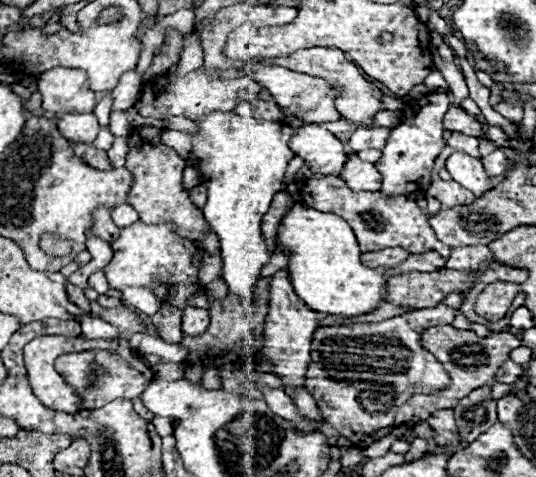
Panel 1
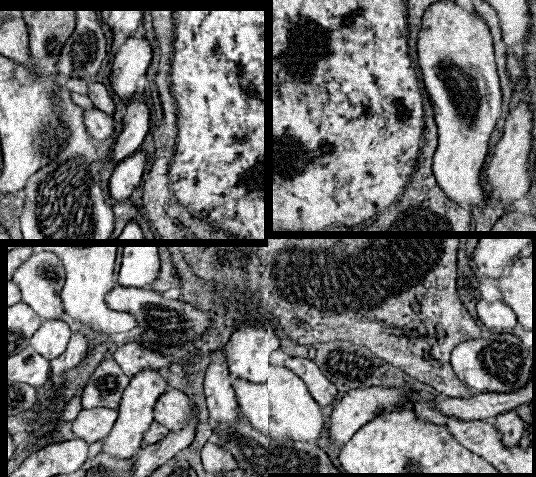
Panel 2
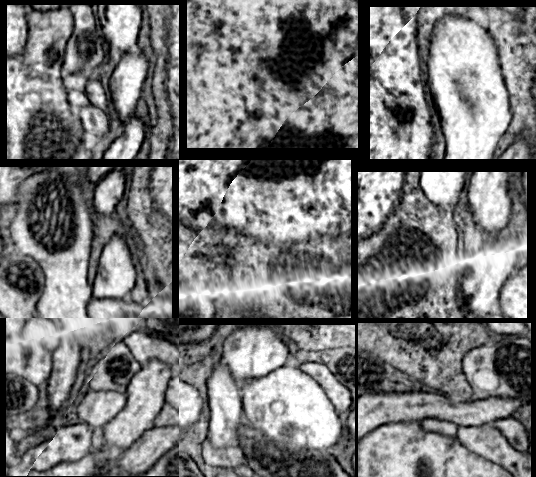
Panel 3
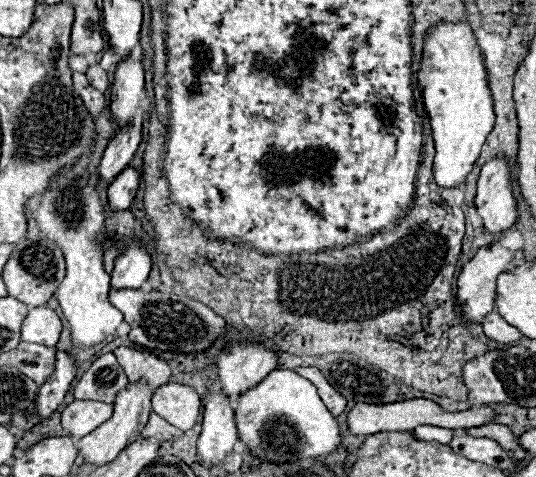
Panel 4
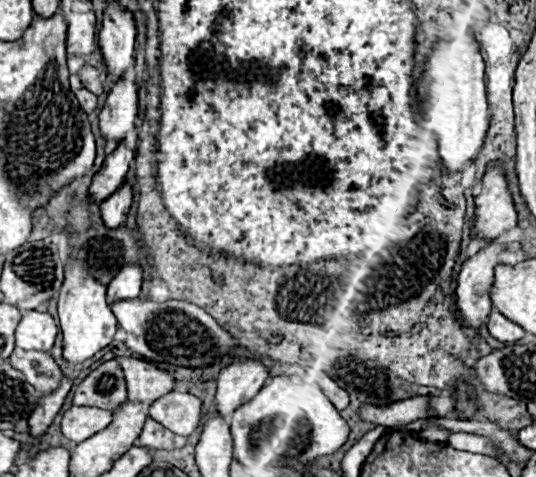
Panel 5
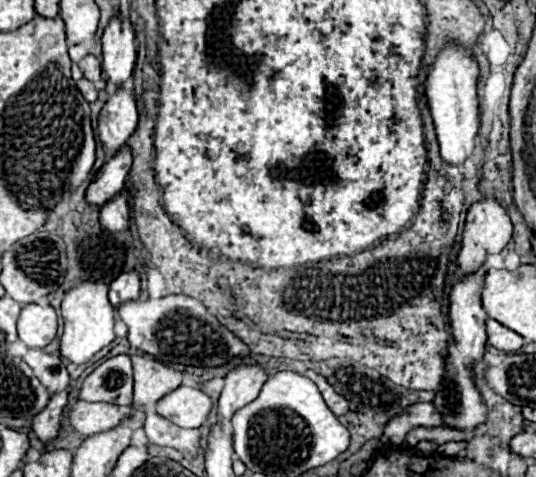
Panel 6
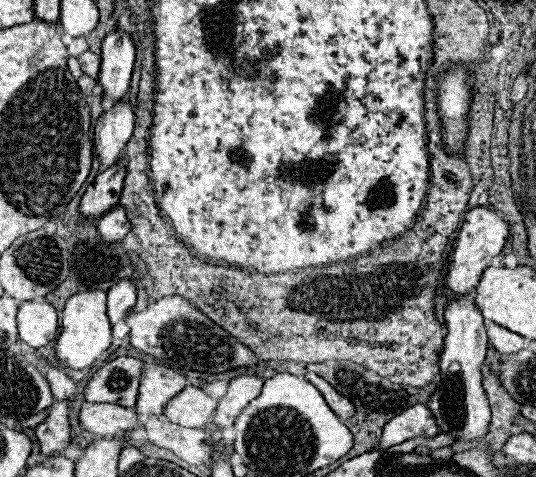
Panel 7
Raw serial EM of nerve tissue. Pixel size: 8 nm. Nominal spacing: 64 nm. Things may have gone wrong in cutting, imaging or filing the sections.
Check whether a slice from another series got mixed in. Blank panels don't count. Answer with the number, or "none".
1

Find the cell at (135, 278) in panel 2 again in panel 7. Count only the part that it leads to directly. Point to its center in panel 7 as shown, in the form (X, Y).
(123, 297)

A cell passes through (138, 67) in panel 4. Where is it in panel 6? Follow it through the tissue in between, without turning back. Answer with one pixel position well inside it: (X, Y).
(118, 120)

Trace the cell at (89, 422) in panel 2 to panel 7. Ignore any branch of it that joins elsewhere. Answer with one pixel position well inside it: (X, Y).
(102, 419)

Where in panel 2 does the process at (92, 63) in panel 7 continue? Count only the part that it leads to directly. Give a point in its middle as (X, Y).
(101, 97)

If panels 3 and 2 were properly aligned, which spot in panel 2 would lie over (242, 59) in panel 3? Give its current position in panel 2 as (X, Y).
(240, 73)

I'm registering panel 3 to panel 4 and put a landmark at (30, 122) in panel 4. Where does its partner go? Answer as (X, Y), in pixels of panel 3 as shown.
(26, 134)

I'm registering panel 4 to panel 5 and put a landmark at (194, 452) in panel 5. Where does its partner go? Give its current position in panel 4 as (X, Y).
(197, 446)

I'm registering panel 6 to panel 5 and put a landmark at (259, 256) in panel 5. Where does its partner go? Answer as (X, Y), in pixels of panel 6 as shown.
(262, 250)

